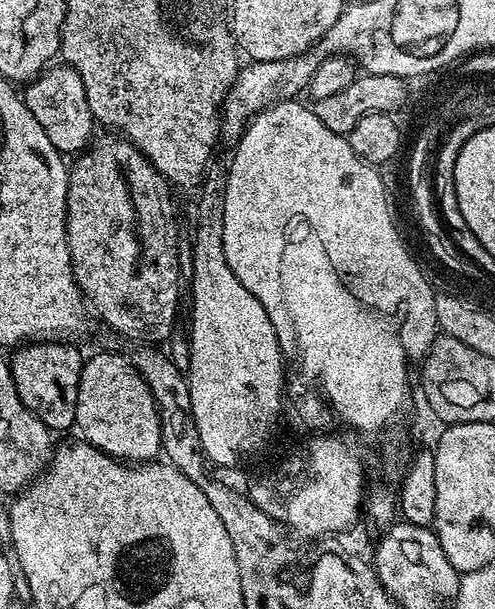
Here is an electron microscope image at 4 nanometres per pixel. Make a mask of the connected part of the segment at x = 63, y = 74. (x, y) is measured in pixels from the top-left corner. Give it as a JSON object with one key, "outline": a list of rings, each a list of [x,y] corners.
{"outline":[[[69,66],[54,67],[47,67],[27,83],[30,85],[24,91],[24,99],[28,110],[32,110],[32,118],[36,118],[40,126],[44,126],[48,142],[52,142],[52,146],[56,146],[60,153],[78,154],[91,143],[90,135],[96,129],[96,121],[86,101],[84,82],[80,82],[80,74],[76,74],[76,70]]]}

